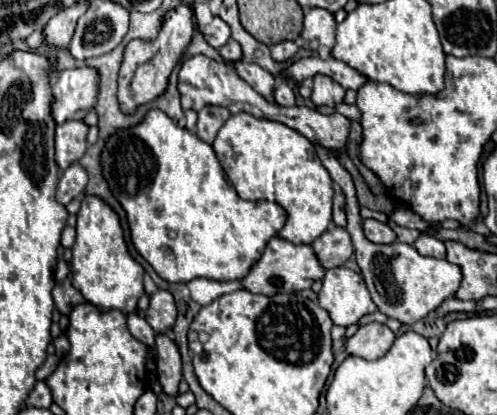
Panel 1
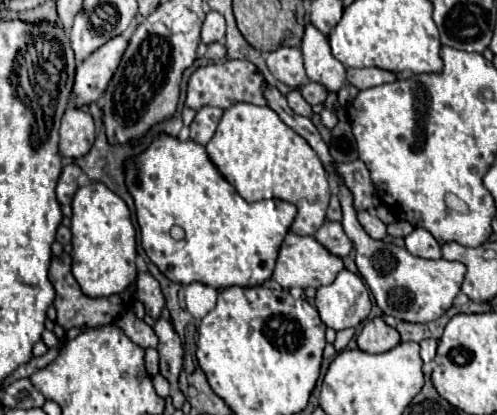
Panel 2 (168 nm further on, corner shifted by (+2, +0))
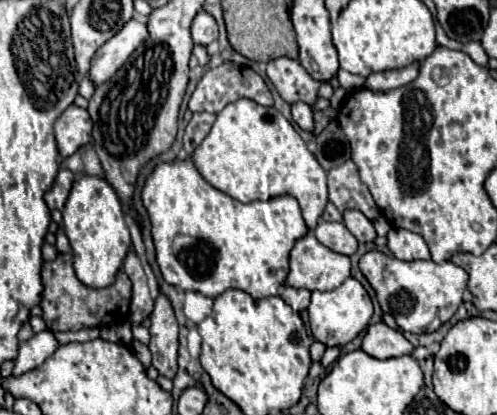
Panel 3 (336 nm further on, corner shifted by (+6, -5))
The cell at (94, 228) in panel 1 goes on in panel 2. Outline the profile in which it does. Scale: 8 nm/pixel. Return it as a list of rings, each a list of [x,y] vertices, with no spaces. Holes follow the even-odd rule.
[[[90,183],[76,191],[72,201],[72,273],[82,287],[82,291],[90,297],[108,297],[114,293],[122,293],[128,285],[136,281],[136,231],[130,221],[130,211],[116,193],[112,193],[104,183]]]

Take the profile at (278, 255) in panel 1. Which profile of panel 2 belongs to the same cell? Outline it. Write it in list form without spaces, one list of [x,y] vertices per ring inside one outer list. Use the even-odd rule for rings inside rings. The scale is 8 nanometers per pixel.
[[[288,233],[280,253],[278,253],[278,261],[276,261],[276,269],[272,275],[272,281],[280,283],[282,287],[290,289],[290,287],[298,287],[298,289],[306,289],[306,287],[322,287],[322,285],[330,285],[336,275],[344,269],[344,263],[340,257],[332,255],[324,245],[320,245],[314,237],[306,235],[296,235],[296,233]]]

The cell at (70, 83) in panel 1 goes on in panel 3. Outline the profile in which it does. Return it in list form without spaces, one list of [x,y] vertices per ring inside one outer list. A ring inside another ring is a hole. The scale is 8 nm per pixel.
[[[130,20],[124,24],[124,28],[112,36],[92,58],[90,74],[88,78],[94,82],[94,86],[100,86],[102,82],[110,80],[116,70],[128,60],[128,56],[148,38],[146,24],[140,24],[136,20]]]

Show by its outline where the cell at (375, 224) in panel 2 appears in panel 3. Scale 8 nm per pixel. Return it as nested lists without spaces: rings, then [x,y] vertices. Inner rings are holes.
[[[346,210],[344,212],[344,224],[356,236],[356,240],[360,244],[372,242],[376,238],[376,230],[374,230],[372,222],[358,210]]]

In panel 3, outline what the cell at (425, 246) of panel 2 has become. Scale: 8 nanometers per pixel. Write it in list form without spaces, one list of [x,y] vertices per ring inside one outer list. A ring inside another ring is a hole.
[[[392,228],[388,232],[388,248],[400,260],[430,260],[430,250],[420,234]]]

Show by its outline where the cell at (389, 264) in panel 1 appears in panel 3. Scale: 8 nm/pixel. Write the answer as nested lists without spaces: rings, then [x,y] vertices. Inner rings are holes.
[[[378,250],[366,252],[360,258],[358,266],[366,276],[366,280],[370,282],[370,286],[374,288],[382,312],[394,316],[396,324],[402,330],[414,334],[434,332],[444,322],[448,322],[462,304],[462,294],[468,282],[466,270],[452,262],[442,262],[442,264],[436,264],[432,260],[404,262]]]

